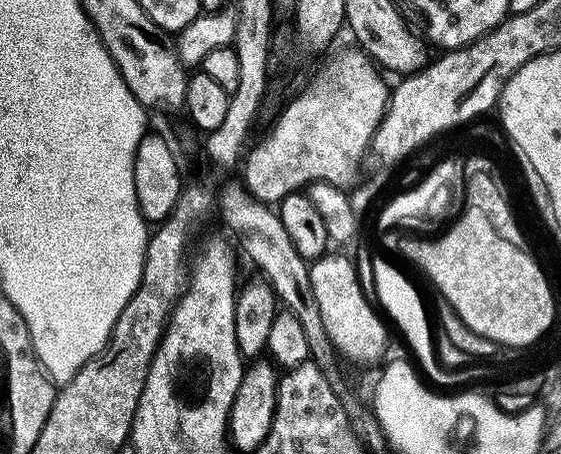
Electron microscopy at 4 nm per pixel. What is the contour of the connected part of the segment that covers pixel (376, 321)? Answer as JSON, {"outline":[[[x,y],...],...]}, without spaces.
{"outline":[[[329,254],[311,265],[311,275],[314,298],[322,312],[326,334],[337,353],[345,361],[353,360],[356,364],[378,363],[388,352],[389,325],[382,319],[373,301],[364,297],[364,288],[360,285],[360,276],[355,266],[344,256]]]}

